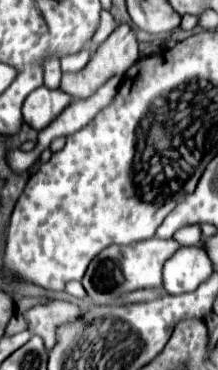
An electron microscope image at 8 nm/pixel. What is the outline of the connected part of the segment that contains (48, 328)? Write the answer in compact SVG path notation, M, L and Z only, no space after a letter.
M52 301L48 305L30 307L22 313L22 317L26 319L28 331L34 335L40 335L46 347L54 345L58 323L66 323L70 319L76 319L78 315L82 315L82 309L66 301Z

